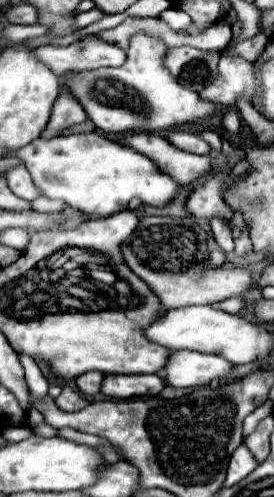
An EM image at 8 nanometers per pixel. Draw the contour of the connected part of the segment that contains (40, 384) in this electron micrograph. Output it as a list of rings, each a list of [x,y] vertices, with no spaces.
[[[18,354],[18,360],[20,360],[20,364],[22,364],[24,372],[26,372],[26,384],[28,384],[28,388],[30,388],[38,398],[46,396],[50,382],[48,382],[48,378],[42,374],[40,366],[36,364],[36,360],[30,358],[30,356],[24,356],[24,354]]]

